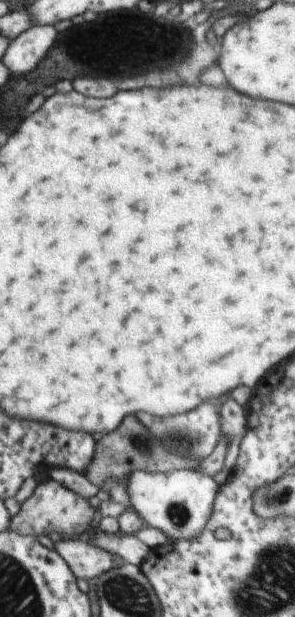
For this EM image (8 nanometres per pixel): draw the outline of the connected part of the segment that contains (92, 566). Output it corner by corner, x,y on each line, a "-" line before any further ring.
61,538
54,548
63,557
76,578
89,580
111,569
116,569
113,553
94,546
82,538

